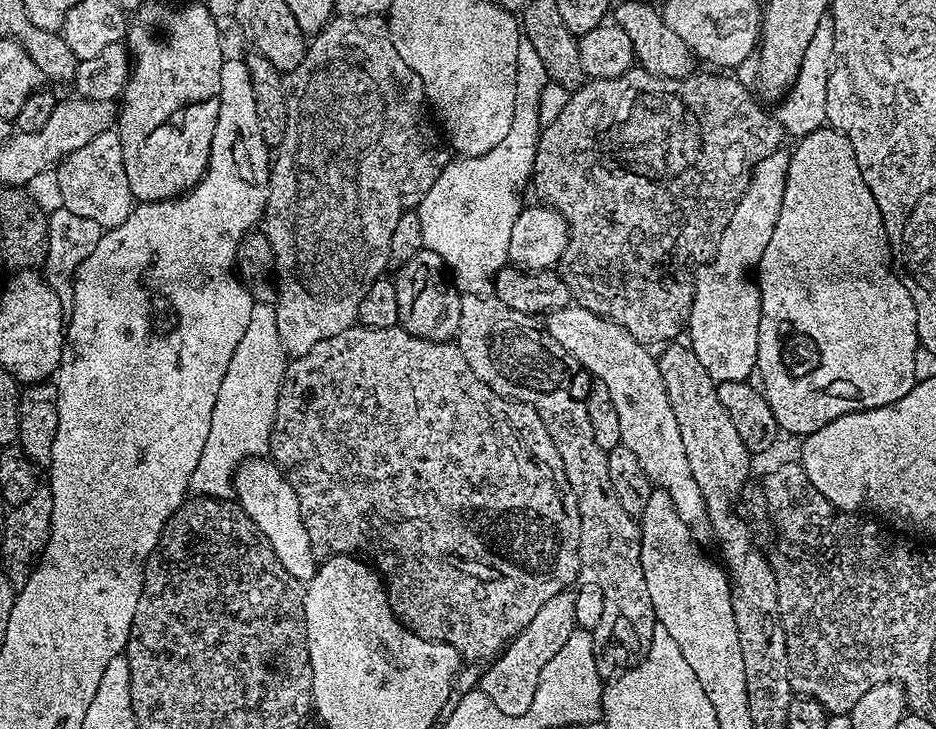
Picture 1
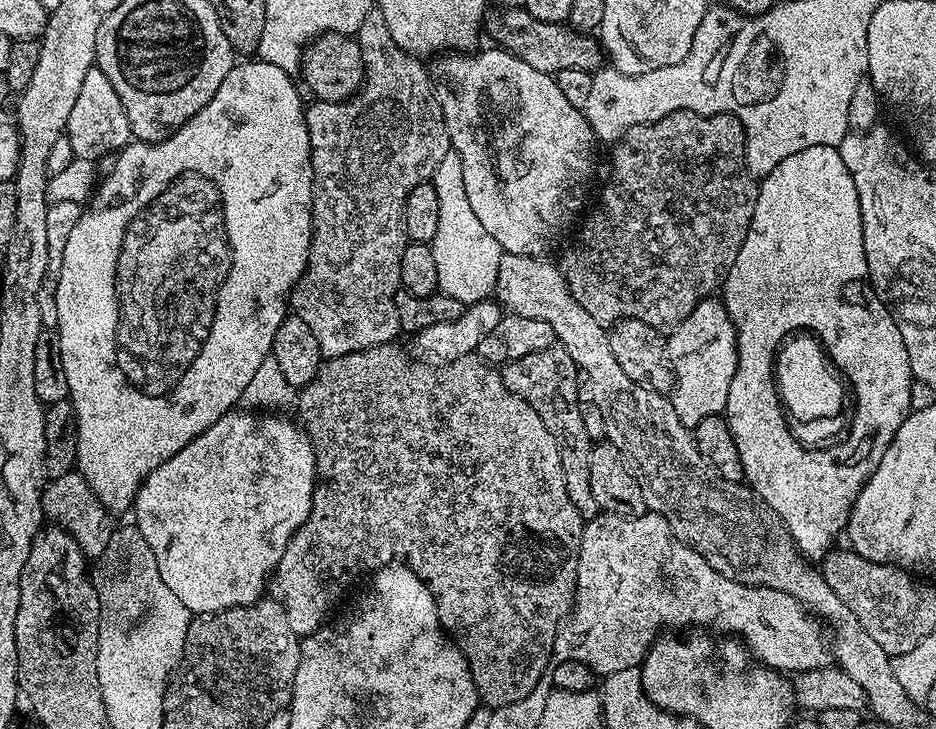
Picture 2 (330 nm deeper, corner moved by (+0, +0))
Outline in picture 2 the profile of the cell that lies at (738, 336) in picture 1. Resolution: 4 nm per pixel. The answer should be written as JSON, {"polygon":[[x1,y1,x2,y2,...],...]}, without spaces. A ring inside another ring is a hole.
{"polygon":[[709,298,698,302,694,310,674,329,666,340,666,360,672,363,672,372,676,375,676,389,670,392,670,399,678,418,691,430,702,422,702,418,719,416,726,406,726,398,730,394,730,382,734,378,734,370,738,362,736,353,736,327,726,310,723,299]]}

